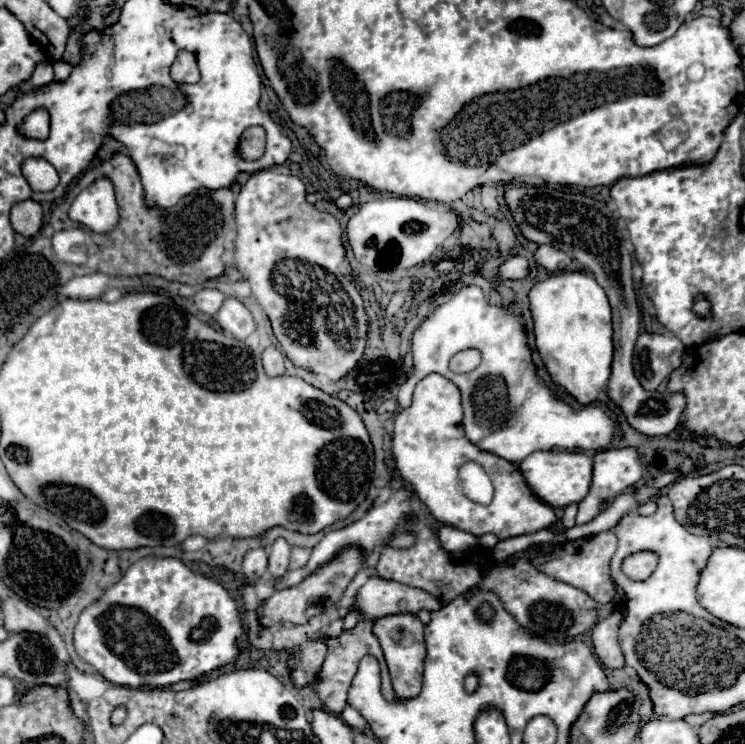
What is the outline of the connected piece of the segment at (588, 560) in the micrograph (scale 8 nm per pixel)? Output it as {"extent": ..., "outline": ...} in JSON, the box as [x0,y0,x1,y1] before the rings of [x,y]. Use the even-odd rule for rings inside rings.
{"extent":[527,532,617,604],"outline":[[[603,532],[593,538],[555,542],[549,548],[533,544],[527,548],[527,556],[543,574],[587,592],[599,604],[611,604],[617,594],[615,582],[609,574],[609,562],[611,562],[611,556],[615,554],[615,548],[617,548],[617,536],[613,532]]]}

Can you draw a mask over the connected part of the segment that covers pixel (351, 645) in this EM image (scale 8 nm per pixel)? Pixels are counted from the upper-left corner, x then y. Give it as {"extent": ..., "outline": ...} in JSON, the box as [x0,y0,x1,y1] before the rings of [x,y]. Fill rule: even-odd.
{"extent":[315,620,395,714],"outline":[[[363,620],[363,622],[359,622],[353,630],[343,632],[339,638],[329,638],[329,640],[327,640],[329,652],[327,652],[327,658],[325,658],[323,668],[321,668],[321,672],[319,672],[319,682],[317,682],[315,690],[317,690],[317,694],[319,694],[321,702],[323,702],[323,706],[325,706],[329,712],[333,712],[333,714],[341,714],[341,710],[345,708],[347,690],[349,690],[351,680],[353,680],[353,676],[355,676],[355,672],[357,672],[357,662],[359,662],[363,656],[367,656],[367,654],[375,656],[377,662],[379,662],[379,666],[381,666],[383,696],[385,696],[387,700],[393,700],[393,698],[395,698],[395,692],[393,692],[393,686],[391,686],[391,680],[389,680],[389,672],[387,672],[387,666],[385,666],[385,658],[383,658],[381,646],[379,646],[375,634],[373,634],[371,626],[373,626],[373,622]]]}

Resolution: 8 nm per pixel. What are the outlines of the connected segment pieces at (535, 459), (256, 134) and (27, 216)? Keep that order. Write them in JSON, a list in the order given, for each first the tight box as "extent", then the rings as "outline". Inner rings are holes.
[{"extent":[521,452,593,508],"outline":[[[533,452],[521,462],[521,474],[529,484],[531,492],[553,508],[565,508],[573,502],[581,502],[591,486],[593,460],[581,452]]]},{"extent":[237,126,265,160],"outline":[[[261,126],[247,128],[237,146],[239,156],[249,156],[249,160],[257,160],[265,152],[265,130]]]},{"extent":[11,200,43,238],"outline":[[[21,200],[11,208],[13,230],[31,238],[39,232],[43,224],[43,208],[35,200]]]}]

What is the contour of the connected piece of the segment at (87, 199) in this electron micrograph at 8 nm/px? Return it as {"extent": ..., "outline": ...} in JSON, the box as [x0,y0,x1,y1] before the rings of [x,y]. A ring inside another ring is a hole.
{"extent":[69,176,119,232],"outline":[[[107,176],[89,184],[71,204],[69,218],[93,232],[111,232],[119,220],[119,206],[115,202],[115,188]]]}

